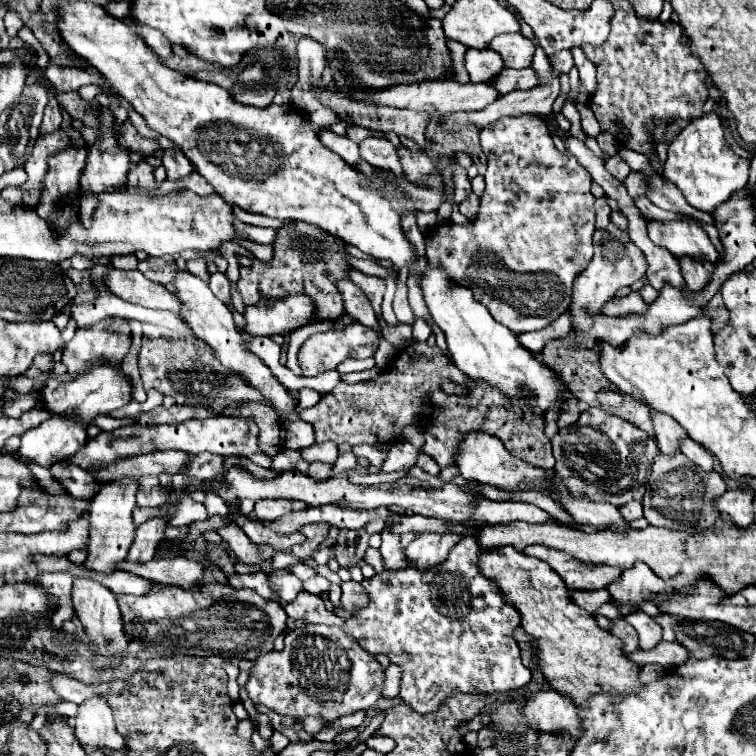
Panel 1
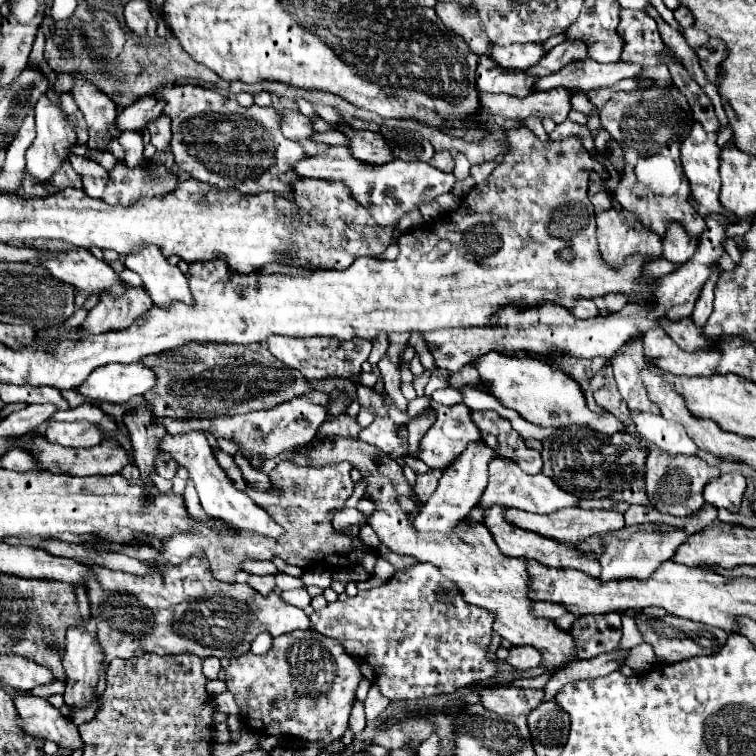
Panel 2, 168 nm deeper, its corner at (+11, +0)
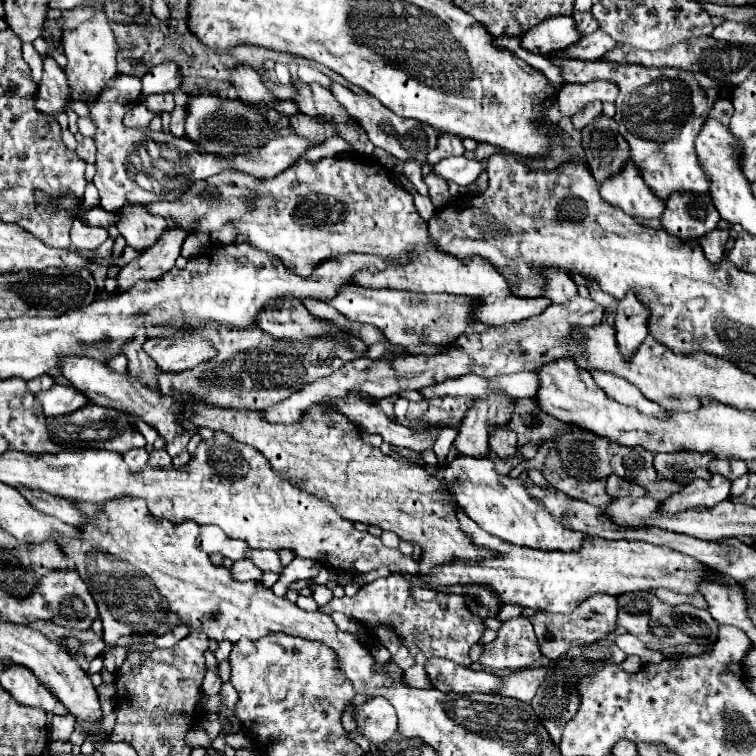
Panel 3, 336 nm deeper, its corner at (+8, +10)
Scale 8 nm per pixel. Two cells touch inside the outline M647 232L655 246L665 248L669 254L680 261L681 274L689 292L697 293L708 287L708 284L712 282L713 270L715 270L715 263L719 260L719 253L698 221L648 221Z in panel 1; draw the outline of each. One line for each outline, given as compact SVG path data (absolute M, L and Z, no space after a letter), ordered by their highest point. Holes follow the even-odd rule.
M648 221L648 237L655 246L665 248L674 258L717 263L718 252L698 221Z
M682 258L679 261L681 274L689 292L697 293L697 291L704 290L712 282L715 263L700 263L692 261L690 258Z

